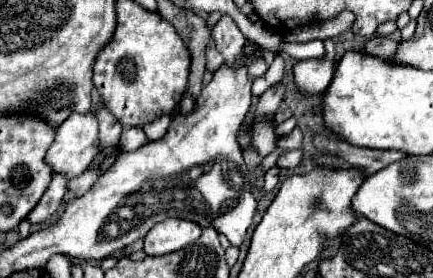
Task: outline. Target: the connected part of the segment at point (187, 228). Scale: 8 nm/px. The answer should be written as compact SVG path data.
M165 219L157 223L147 235L145 235L145 247L143 251L151 257L167 255L173 251L183 249L185 245L199 239L201 227L195 221L187 219Z

